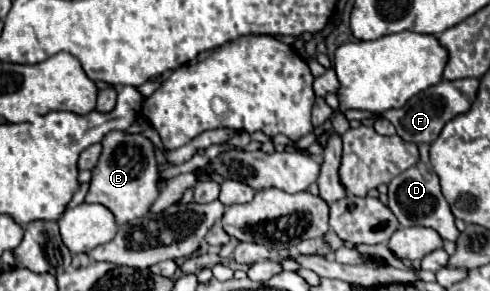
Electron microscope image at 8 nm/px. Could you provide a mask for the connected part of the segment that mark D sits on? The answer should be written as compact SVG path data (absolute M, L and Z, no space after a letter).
M422 162L414 164L412 168L404 170L402 174L394 176L388 184L388 208L396 214L402 226L426 226L432 228L440 234L444 240L456 240L458 238L458 228L454 226L454 216L450 212L450 206L446 198L442 196L438 176L428 170Z

